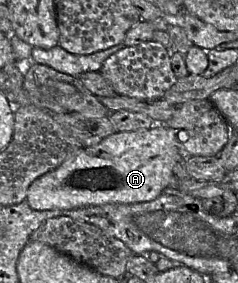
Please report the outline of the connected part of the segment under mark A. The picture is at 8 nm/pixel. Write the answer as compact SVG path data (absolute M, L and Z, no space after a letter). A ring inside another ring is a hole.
M156 124L146 130L114 133L94 146L79 148L59 167L33 181L26 201L32 209L45 211L154 200L175 181L173 167L184 160L176 132Z

